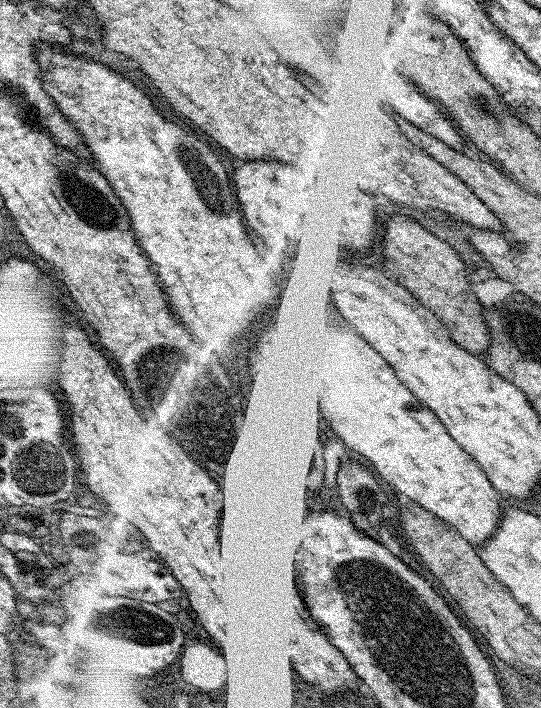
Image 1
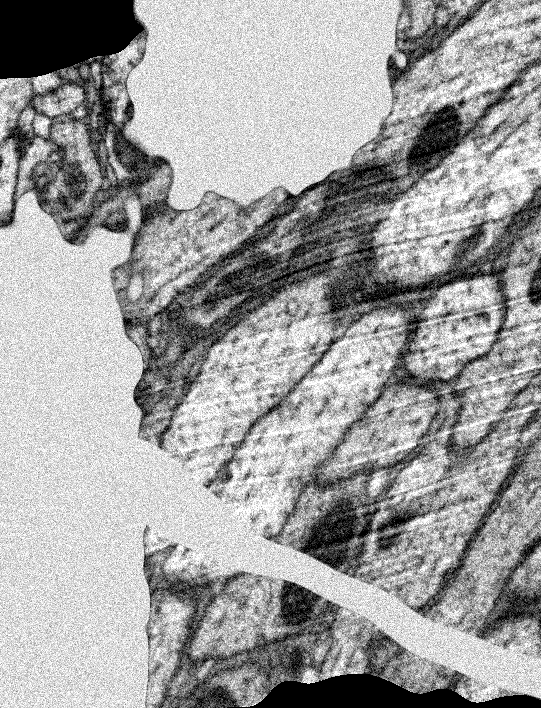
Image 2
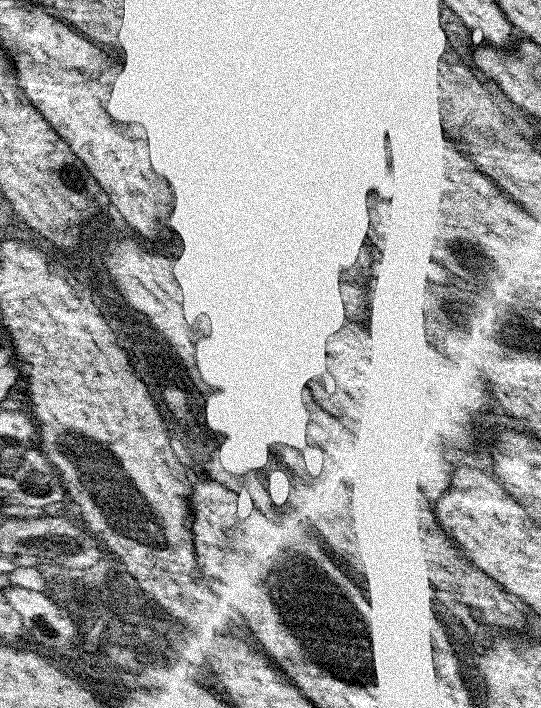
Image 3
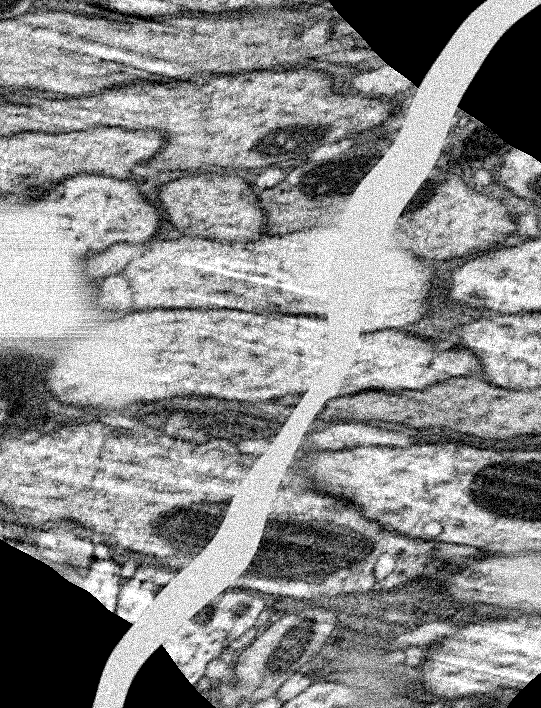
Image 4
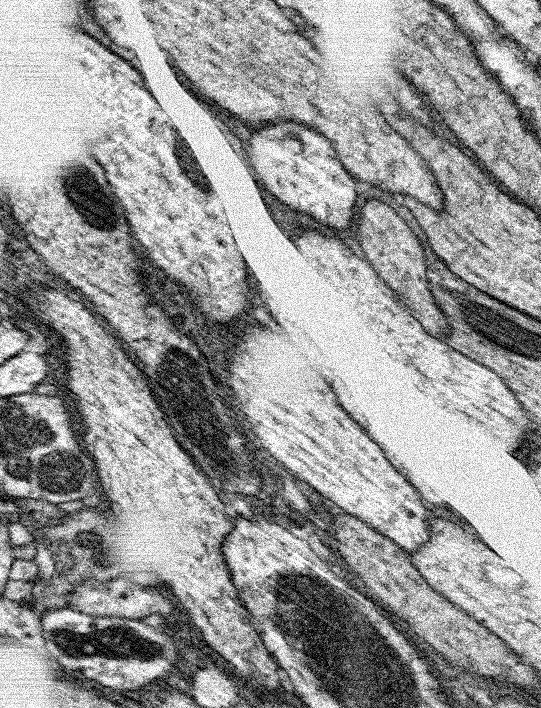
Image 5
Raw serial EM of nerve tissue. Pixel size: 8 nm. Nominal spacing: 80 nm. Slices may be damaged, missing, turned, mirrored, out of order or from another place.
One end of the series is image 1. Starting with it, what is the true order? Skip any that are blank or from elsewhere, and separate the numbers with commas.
1, 5, 2, 3, 4

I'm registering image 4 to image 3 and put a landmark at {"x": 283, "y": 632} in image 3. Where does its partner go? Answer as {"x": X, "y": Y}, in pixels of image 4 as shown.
{"x": 531, "y": 527}

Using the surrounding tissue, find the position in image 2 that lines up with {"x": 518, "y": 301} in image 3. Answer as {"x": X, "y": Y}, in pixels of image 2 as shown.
{"x": 351, "y": 559}

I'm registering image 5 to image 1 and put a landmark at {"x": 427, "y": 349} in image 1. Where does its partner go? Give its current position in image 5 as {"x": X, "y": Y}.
{"x": 407, "y": 342}

